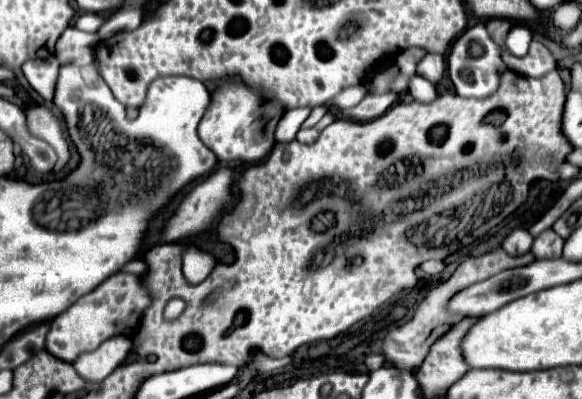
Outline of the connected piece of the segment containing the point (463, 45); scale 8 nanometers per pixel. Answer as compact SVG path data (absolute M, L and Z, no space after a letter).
M479 22L467 28L451 46L447 56L447 71L459 96L465 98L489 98L499 88L499 76L507 70L501 58L501 46L489 36L485 26Z

